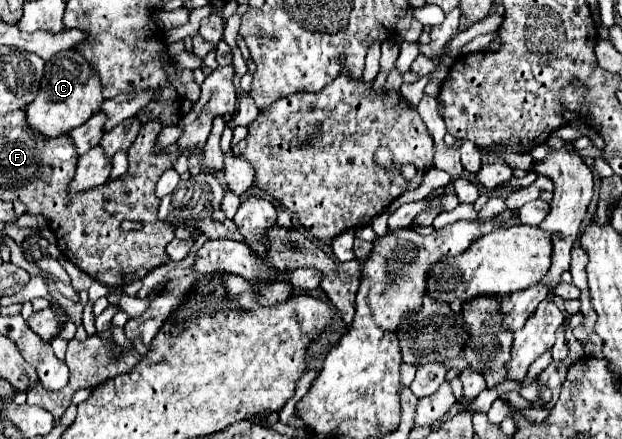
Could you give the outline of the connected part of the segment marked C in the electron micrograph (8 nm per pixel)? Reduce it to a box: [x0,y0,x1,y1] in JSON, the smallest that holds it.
[27,49,105,137]

